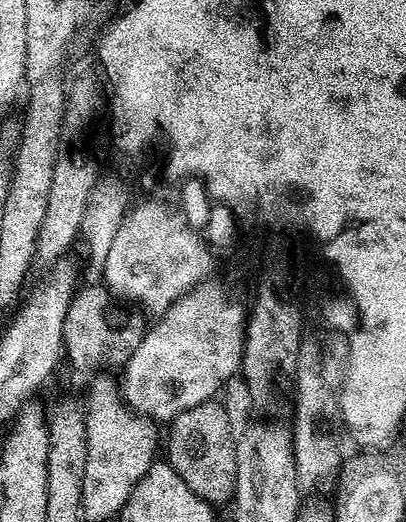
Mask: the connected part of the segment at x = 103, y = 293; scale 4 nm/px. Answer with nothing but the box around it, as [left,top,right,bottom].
[62,283,141,378]

